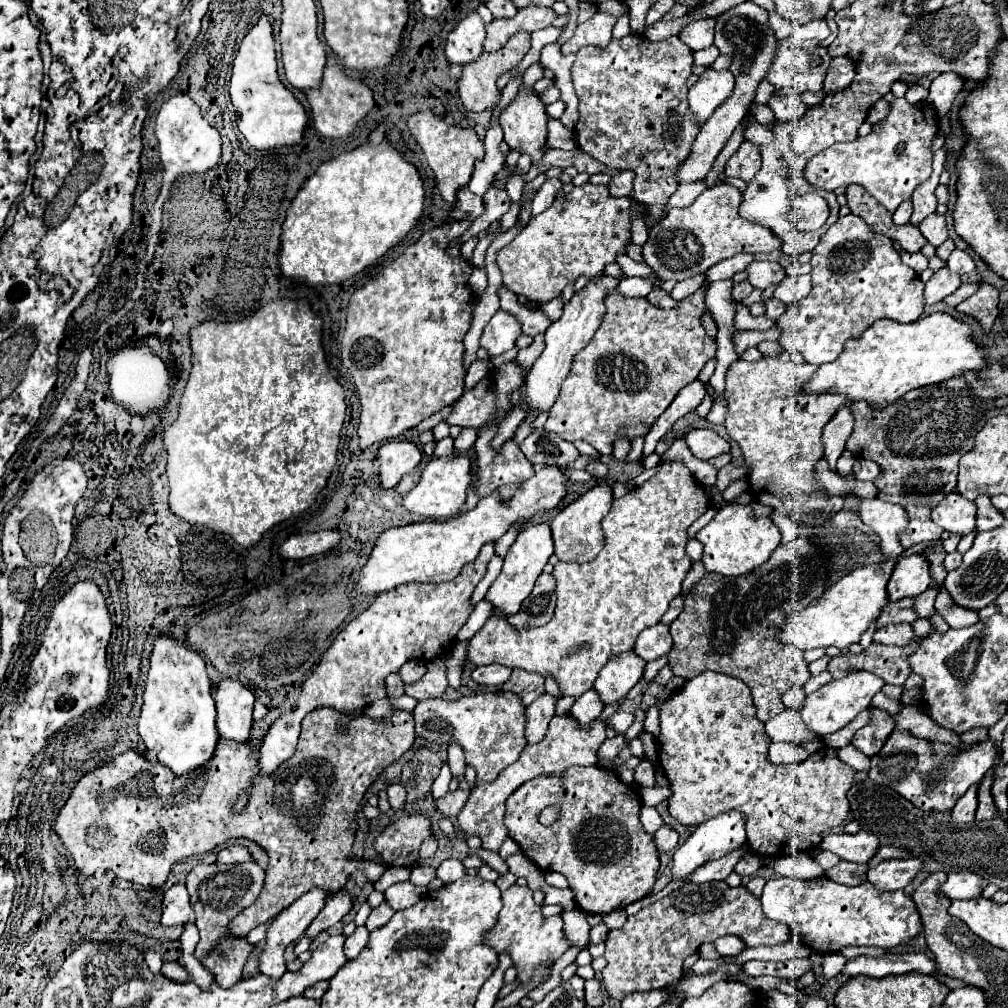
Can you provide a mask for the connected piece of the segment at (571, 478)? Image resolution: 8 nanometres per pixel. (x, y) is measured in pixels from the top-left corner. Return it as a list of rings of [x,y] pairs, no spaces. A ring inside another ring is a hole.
[[[564,466],[564,468],[560,468],[560,470],[566,474],[568,482],[588,482],[588,480],[592,480],[592,476],[590,476],[586,470],[574,470],[574,468],[570,468],[570,466]]]

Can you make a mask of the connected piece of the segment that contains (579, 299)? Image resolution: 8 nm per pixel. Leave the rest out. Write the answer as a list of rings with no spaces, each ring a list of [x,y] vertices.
[[[604,276],[604,280],[596,280],[596,284],[588,282],[586,288],[582,292],[576,292],[574,298],[564,304],[564,314],[550,324],[550,328],[546,330],[546,348],[544,352],[540,354],[540,358],[534,362],[534,366],[530,368],[528,376],[526,376],[526,390],[524,390],[524,398],[522,398],[522,404],[516,406],[500,424],[498,424],[498,432],[490,444],[492,450],[500,450],[508,440],[514,438],[518,426],[532,414],[532,412],[548,412],[556,398],[558,398],[558,392],[560,392],[560,384],[564,382],[564,378],[568,376],[570,368],[572,368],[572,362],[574,362],[574,356],[586,348],[586,344],[592,340],[596,328],[600,326],[600,320],[604,316],[604,298],[608,294],[612,294],[618,286],[618,280],[616,278],[610,278],[610,276]]]

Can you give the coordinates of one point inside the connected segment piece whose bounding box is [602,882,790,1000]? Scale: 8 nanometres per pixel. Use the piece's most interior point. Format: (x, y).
(647, 954)

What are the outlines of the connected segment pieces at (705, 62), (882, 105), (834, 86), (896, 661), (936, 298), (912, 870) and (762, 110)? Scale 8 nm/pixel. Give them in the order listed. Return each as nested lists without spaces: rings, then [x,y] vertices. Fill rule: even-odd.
[[[708,46],[706,50],[698,50],[694,52],[694,64],[696,66],[710,66],[716,58],[718,58],[720,50],[716,46]]]
[[[880,98],[880,100],[870,108],[866,120],[868,120],[870,124],[878,124],[878,122],[884,120],[888,114],[890,114],[890,102],[886,102],[884,98]]]
[[[838,56],[832,60],[830,68],[828,68],[828,76],[824,80],[824,92],[838,92],[848,88],[848,84],[852,84],[856,76],[856,60],[852,60],[850,56]]]
[[[872,642],[860,654],[838,654],[830,658],[828,672],[832,674],[832,678],[844,678],[856,670],[868,670],[880,676],[886,684],[902,686],[910,676],[906,656],[910,656],[914,650],[914,644],[910,644],[908,648],[896,648]]]
[[[948,268],[938,270],[938,272],[926,282],[926,288],[924,288],[924,304],[926,304],[926,306],[932,306],[932,304],[944,300],[948,294],[956,292],[960,284],[962,284],[962,282],[960,282],[960,276],[958,276],[958,274],[952,274]]]
[[[920,858],[886,860],[868,870],[868,882],[876,884],[878,890],[904,890],[922,870],[922,866],[924,862]]]
[[[750,104],[750,112],[754,112],[756,120],[758,120],[762,126],[772,126],[772,124],[776,122],[776,118],[774,118],[774,112],[772,112],[768,106]]]

